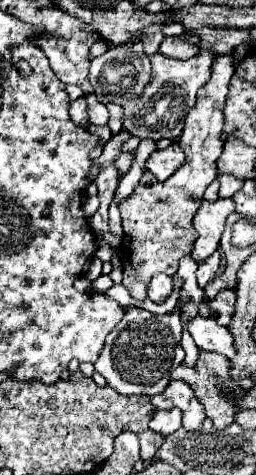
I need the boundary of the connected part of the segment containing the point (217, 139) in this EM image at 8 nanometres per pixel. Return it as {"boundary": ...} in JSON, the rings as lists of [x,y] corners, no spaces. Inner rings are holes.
{"boundary":[[[233,53],[219,55],[211,67],[211,79],[199,89],[197,103],[185,119],[185,129],[181,133],[181,149],[185,151],[185,163],[167,179],[155,181],[151,173],[143,173],[135,191],[119,203],[123,219],[123,243],[119,247],[119,257],[123,263],[123,285],[129,295],[137,301],[147,299],[147,281],[155,273],[173,275],[177,271],[179,259],[189,255],[197,239],[193,227],[193,215],[203,201],[205,189],[217,177],[215,161],[223,151],[223,105],[227,101],[227,85],[233,77]],[[131,223],[141,223],[131,235]],[[129,227],[129,229],[127,229]]]}

